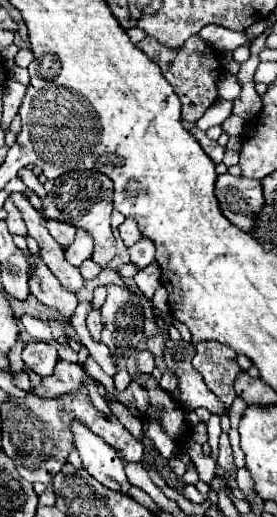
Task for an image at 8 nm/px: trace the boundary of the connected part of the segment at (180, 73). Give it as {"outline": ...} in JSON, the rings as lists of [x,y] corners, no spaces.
{"outline":[[[199,35],[189,37],[179,49],[165,47],[163,43],[159,43],[153,37],[145,37],[143,41],[137,43],[137,47],[151,61],[155,61],[161,67],[163,77],[175,89],[175,93],[177,93],[177,97],[181,101],[181,117],[183,117],[183,121],[195,123],[217,101],[217,79],[221,75],[221,63],[219,63],[217,53],[213,51],[213,47],[209,47]]]}

